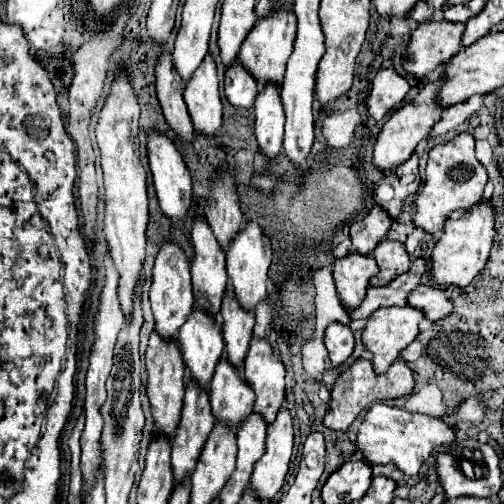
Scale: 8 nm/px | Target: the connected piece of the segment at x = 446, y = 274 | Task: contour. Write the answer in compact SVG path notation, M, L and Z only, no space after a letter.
M482 201L476 203L472 209L462 211L456 209L454 213L450 213L446 225L444 225L444 235L438 239L434 251L432 251L432 279L438 285L458 285L458 287L466 287L470 285L470 281L484 269L488 257L490 257L490 249L494 243L494 223L496 223L496 209L490 201Z

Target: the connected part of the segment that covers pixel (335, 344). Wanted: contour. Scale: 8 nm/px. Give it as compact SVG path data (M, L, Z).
M330 323L324 337L326 349L330 353L330 361L334 367L340 367L354 351L354 333L348 325Z

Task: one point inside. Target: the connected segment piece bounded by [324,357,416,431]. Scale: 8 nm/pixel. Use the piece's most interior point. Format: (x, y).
(359, 386)

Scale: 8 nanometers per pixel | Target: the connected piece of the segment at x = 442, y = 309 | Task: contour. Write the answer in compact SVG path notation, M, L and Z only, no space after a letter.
M418 285L418 289L410 293L408 303L416 309L422 309L430 321L444 319L454 309L452 299L446 297L446 289L434 285Z

